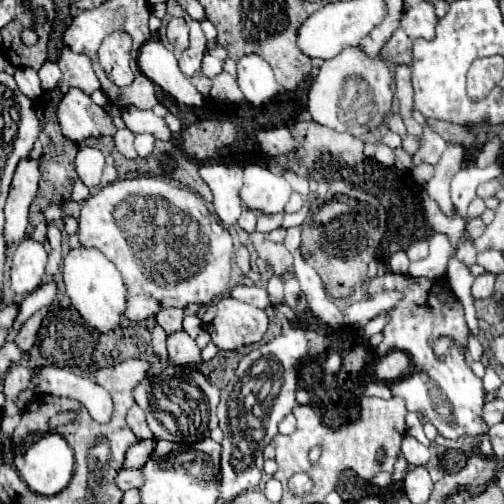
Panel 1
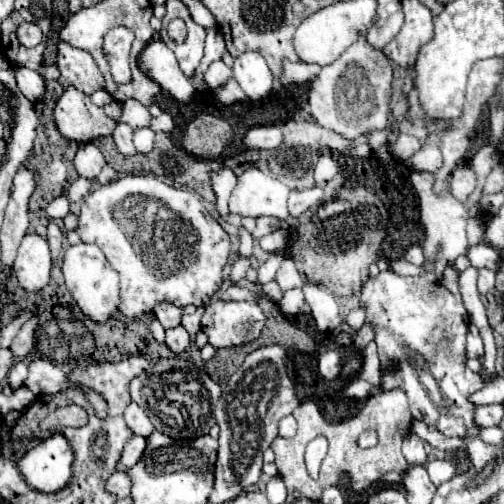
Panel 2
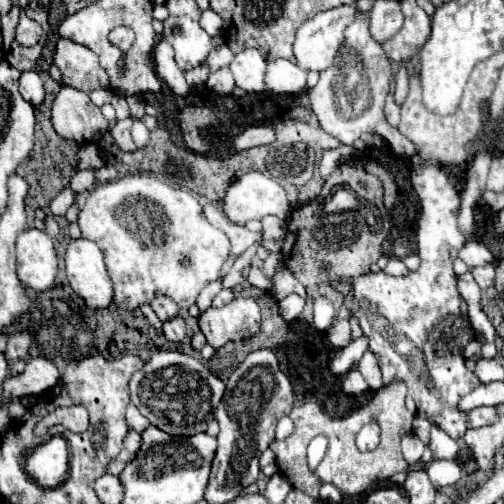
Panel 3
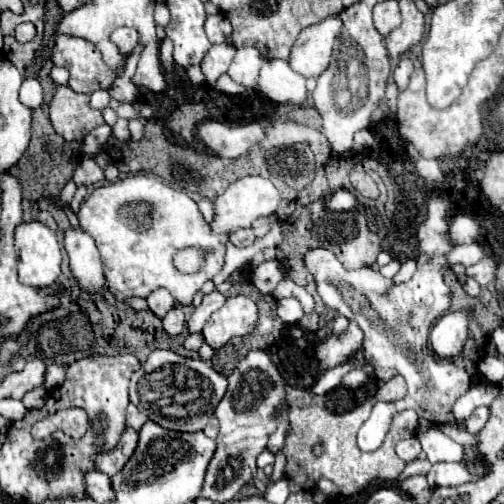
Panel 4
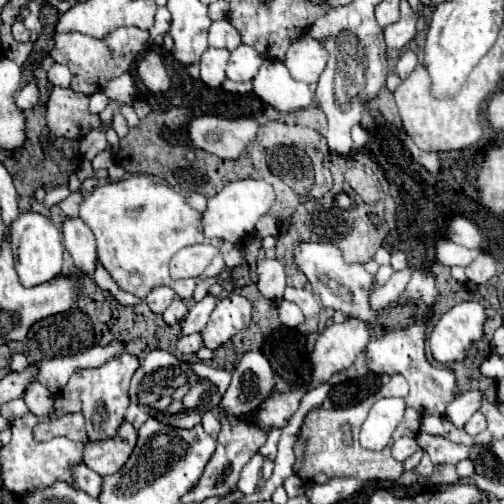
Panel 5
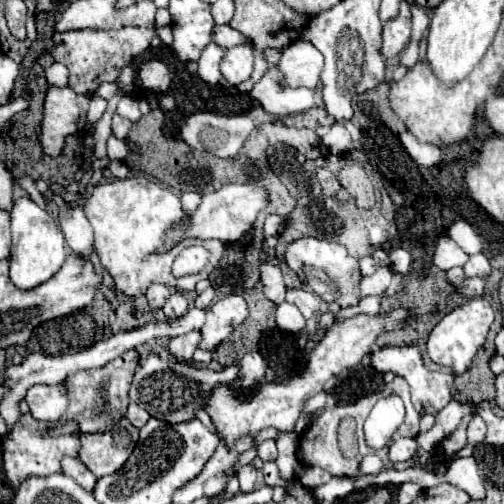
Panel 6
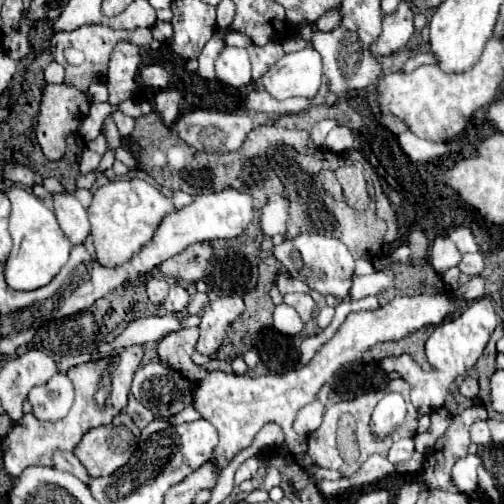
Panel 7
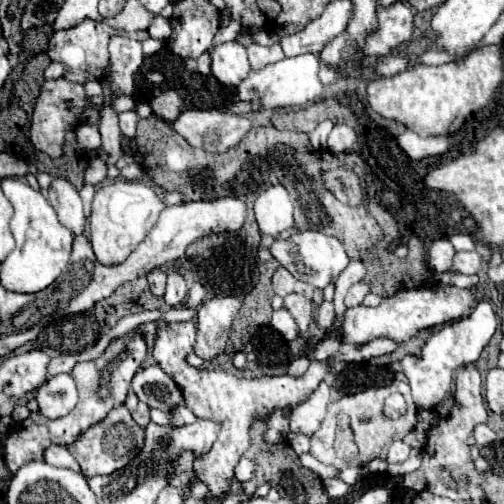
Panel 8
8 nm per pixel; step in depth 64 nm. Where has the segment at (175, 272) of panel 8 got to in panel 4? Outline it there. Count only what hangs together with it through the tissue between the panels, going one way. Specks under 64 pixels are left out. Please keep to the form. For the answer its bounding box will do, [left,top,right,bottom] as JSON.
[162,304,186,336]

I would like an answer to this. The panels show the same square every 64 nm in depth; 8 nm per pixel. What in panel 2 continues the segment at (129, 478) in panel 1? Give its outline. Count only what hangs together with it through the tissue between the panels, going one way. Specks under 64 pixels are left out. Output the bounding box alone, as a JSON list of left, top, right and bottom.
[104,472,130,500]

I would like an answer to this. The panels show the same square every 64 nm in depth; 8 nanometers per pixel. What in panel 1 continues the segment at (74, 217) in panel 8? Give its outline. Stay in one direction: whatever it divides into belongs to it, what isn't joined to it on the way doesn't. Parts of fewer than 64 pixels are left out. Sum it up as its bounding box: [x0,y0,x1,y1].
[62,248,126,332]

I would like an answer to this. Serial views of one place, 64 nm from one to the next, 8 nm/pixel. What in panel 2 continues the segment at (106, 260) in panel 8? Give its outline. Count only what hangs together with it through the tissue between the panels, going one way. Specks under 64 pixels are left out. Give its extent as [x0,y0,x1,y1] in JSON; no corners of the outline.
[78,174,230,318]

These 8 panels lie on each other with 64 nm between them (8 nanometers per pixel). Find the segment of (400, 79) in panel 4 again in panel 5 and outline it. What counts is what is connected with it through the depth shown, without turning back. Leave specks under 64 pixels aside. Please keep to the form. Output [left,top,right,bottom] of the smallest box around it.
[394,50,418,78]

